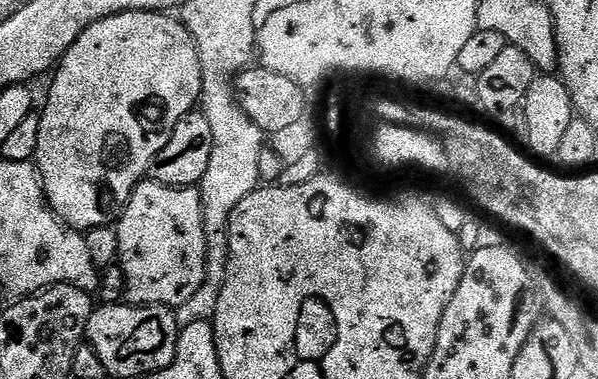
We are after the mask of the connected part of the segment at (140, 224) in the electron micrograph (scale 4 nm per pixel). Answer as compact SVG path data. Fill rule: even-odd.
M144 180L136 184L131 198L127 202L117 223L119 232L119 256L118 265L123 265L123 278L127 281L127 290L131 293L130 301L141 306L165 306L168 308L177 308L185 304L201 288L201 284L207 281L207 237L205 236L205 224L203 223L203 198L199 195L198 189L190 186L166 186L160 182Z

